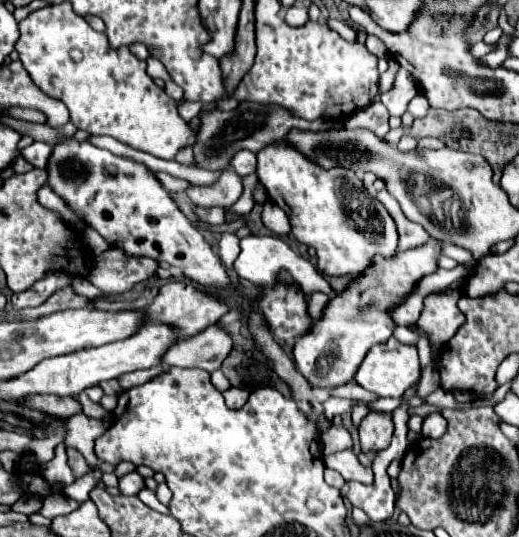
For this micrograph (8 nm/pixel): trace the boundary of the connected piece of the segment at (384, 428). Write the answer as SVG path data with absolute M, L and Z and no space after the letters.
M371 411L369 415L363 417L363 421L359 425L361 447L365 453L387 449L391 443L391 435L393 435L391 413Z

